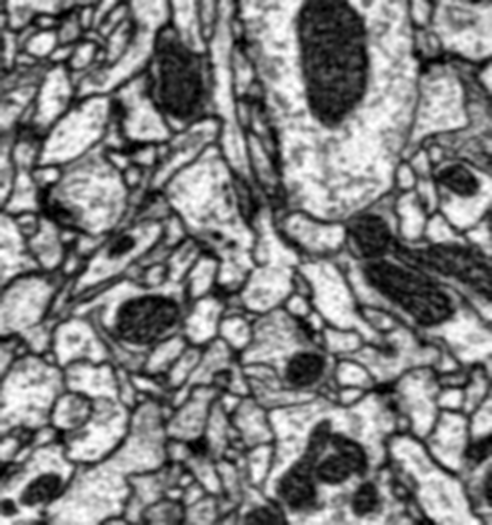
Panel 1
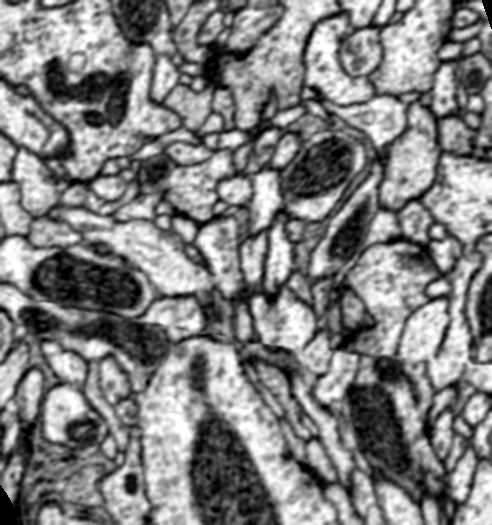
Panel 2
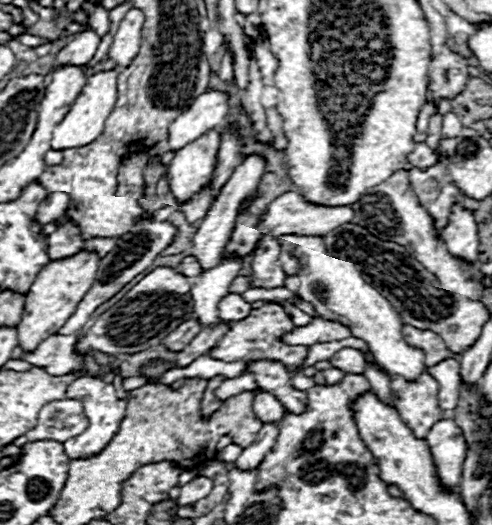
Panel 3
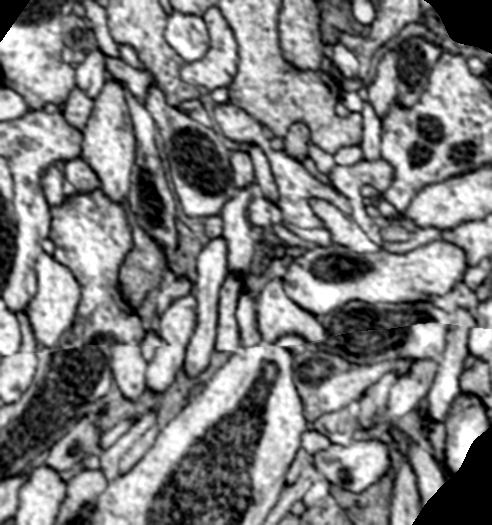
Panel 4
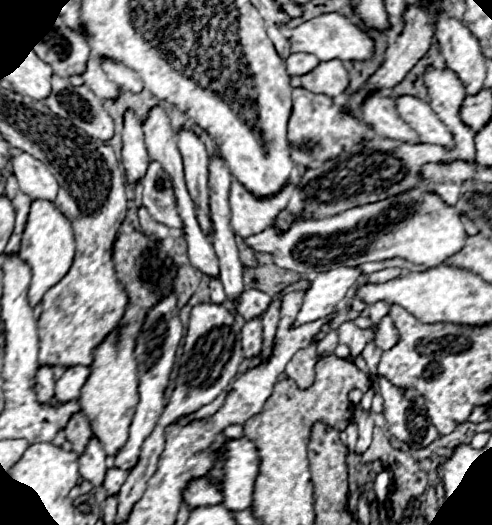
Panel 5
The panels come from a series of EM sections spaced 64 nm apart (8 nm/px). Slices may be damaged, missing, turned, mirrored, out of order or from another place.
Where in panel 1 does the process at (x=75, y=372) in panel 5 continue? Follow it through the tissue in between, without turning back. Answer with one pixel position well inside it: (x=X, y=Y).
(x=46, y=246)

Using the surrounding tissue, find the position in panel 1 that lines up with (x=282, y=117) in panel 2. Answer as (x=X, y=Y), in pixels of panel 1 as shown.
(x=166, y=376)

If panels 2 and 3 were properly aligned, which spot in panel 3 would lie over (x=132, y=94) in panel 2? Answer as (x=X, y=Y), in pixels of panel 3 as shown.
(x=286, y=452)

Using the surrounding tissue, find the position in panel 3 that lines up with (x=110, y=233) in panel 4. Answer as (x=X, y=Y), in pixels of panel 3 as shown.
(x=112, y=207)

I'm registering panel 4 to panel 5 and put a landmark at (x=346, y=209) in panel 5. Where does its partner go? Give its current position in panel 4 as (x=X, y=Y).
(x=367, y=308)

